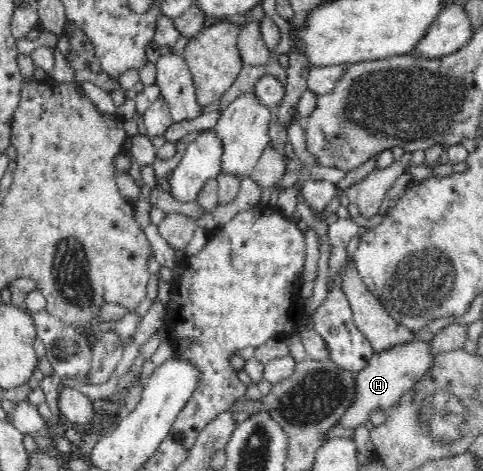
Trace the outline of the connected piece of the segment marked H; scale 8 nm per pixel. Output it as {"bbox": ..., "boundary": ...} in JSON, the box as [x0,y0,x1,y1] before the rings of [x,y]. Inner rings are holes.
{"bbox":[336,338,433,429],"boundary":[[[416,338],[411,344],[395,347],[394,350],[386,350],[382,354],[374,354],[368,361],[368,366],[356,373],[354,377],[354,392],[350,407],[342,413],[336,426],[344,426],[356,429],[366,425],[372,412],[393,408],[403,395],[413,387],[426,369],[433,363],[433,352],[428,338]]]}

